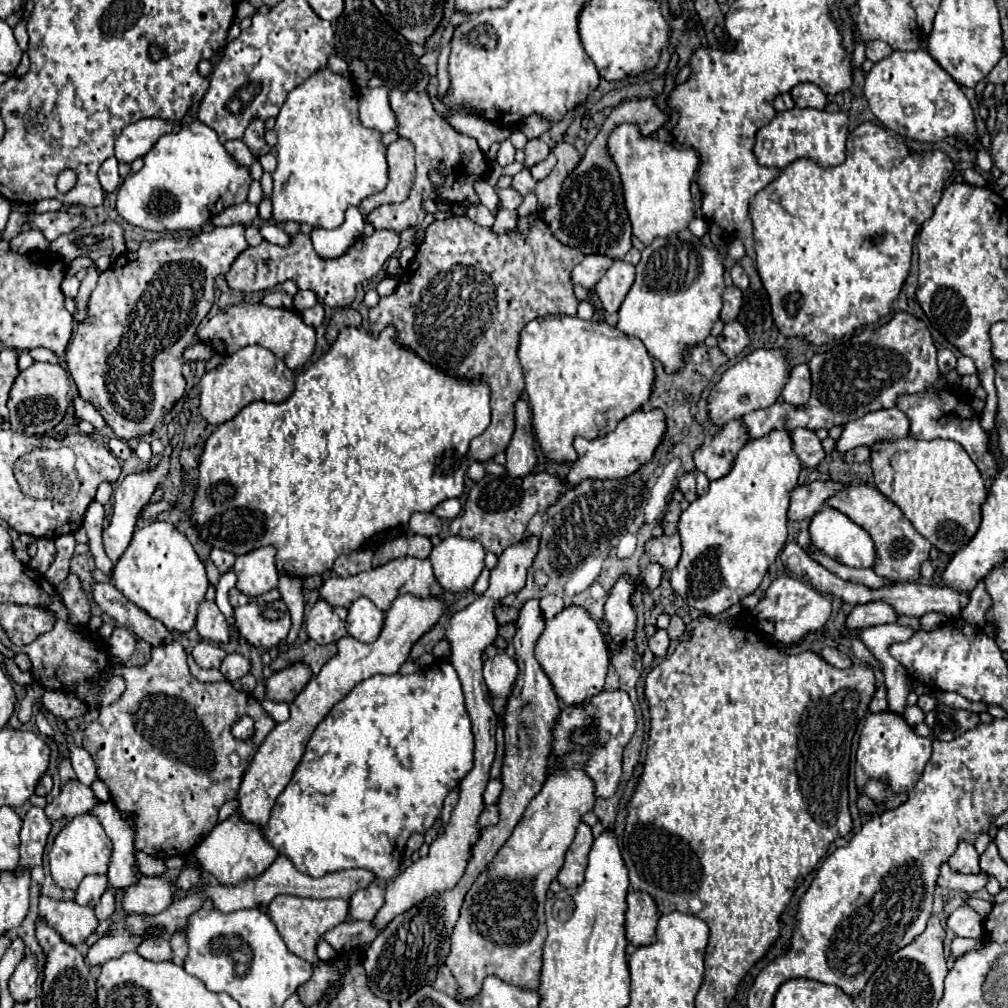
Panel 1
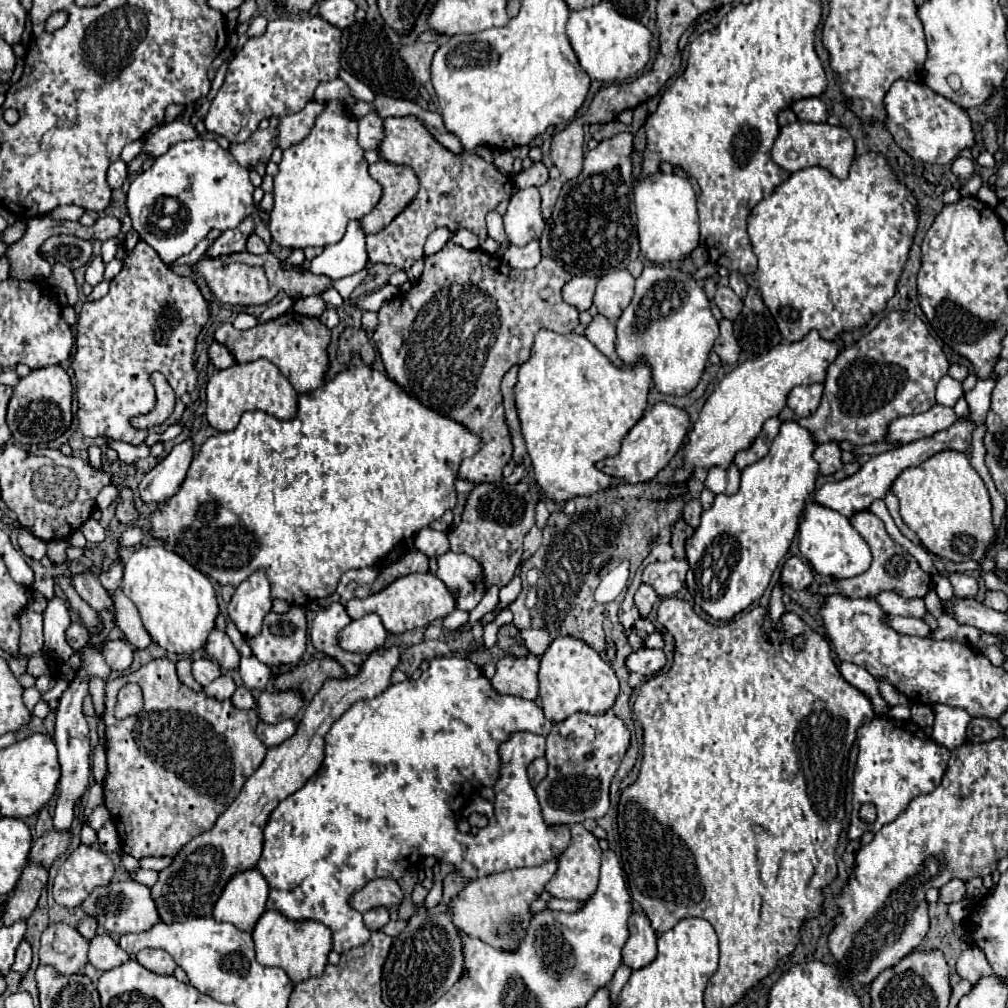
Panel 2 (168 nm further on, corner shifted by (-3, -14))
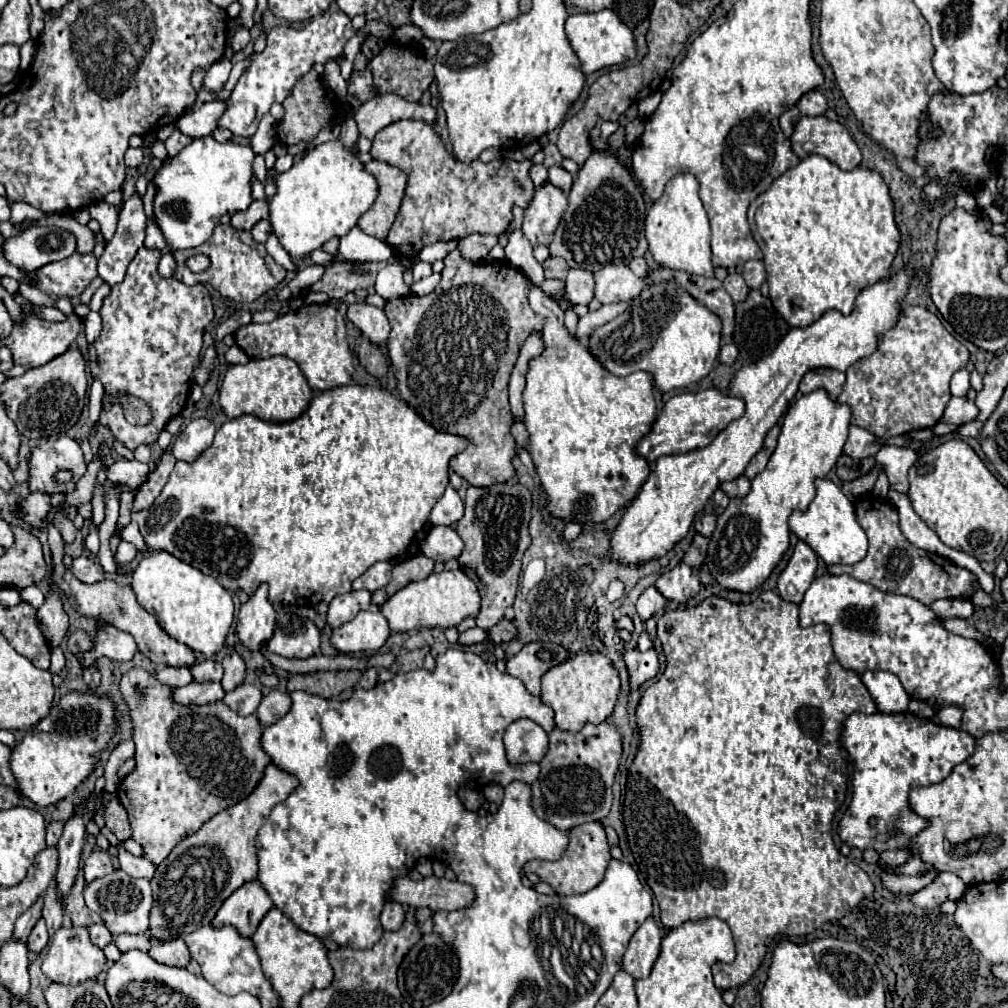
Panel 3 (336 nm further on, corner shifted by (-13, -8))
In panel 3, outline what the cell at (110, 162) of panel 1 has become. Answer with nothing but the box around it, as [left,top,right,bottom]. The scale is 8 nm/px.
[125,147,145,167]

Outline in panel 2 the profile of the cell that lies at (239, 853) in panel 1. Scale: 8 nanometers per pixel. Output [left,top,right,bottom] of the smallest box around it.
[213,869,269,931]

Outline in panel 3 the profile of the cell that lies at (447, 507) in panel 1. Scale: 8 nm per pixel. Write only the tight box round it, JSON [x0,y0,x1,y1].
[431,487,463,525]

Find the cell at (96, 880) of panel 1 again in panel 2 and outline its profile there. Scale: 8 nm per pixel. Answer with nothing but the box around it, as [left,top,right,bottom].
[77,915,97,939]

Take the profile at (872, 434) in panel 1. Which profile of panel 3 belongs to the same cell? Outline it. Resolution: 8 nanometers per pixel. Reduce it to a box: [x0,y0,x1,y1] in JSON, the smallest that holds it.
[941,397,979,425]

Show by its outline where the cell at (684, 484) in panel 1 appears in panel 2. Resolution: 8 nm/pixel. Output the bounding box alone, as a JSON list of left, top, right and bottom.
[683,499,703,527]

